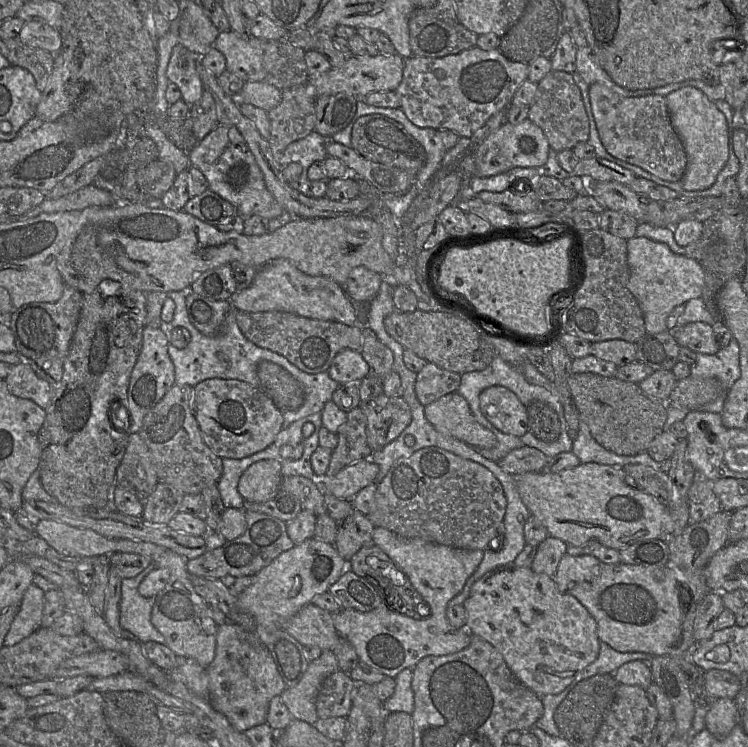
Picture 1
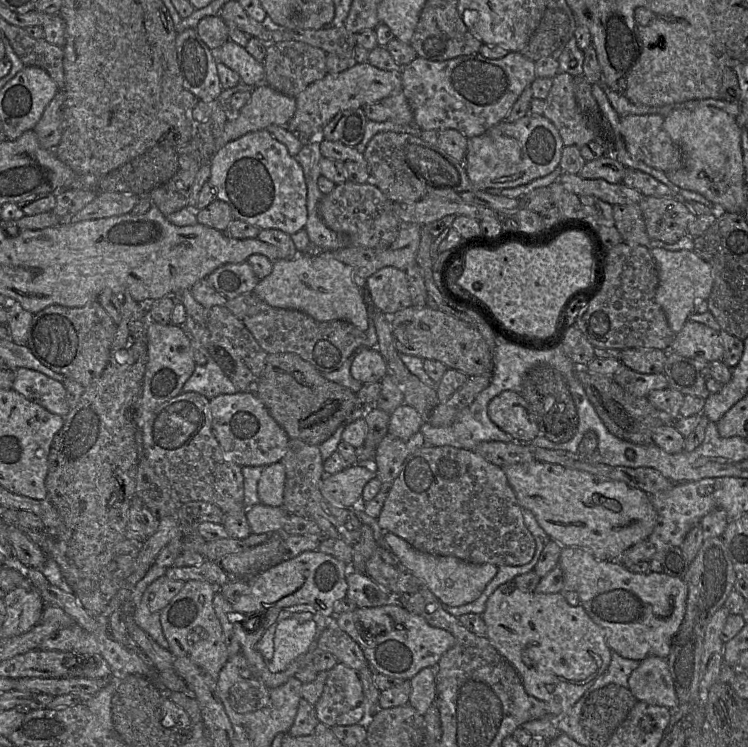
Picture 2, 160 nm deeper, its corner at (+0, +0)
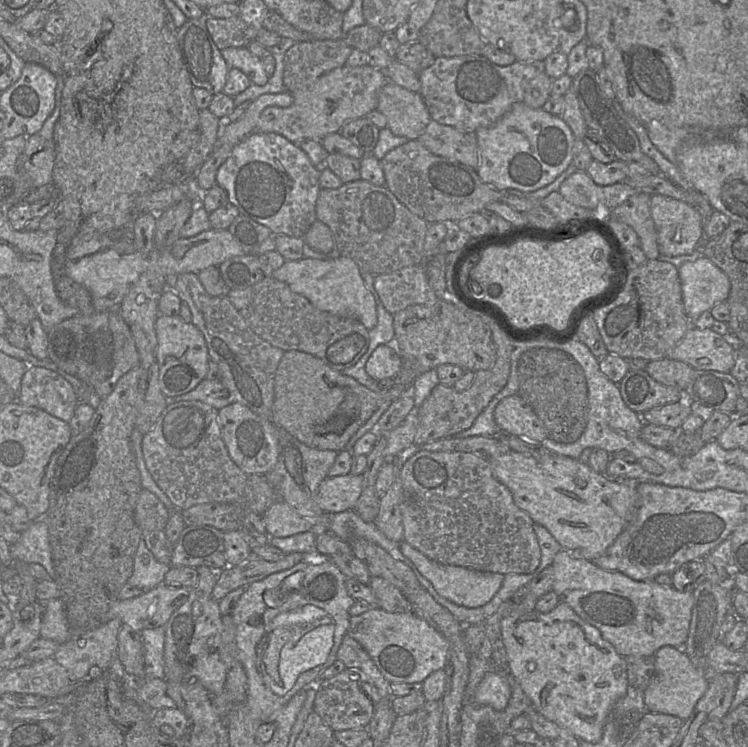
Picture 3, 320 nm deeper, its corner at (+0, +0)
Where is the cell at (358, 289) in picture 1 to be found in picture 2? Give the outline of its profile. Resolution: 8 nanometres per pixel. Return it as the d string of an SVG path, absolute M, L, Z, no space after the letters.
M383 267L367 278L365 287L368 289L375 307L386 316L392 316L397 311L412 306L408 278L405 271L394 267Z

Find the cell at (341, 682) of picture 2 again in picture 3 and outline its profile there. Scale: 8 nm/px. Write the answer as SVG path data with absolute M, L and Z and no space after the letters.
M345 668L341 673L330 679L315 682L314 686L317 686L313 705L314 711L332 731L367 729L373 716L374 704L364 690L364 683L359 672Z

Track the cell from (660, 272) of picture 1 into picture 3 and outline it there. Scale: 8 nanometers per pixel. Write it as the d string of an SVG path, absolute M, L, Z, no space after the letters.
M707 258L684 262L677 272L685 315L691 323L716 304L726 301L730 292L729 279Z

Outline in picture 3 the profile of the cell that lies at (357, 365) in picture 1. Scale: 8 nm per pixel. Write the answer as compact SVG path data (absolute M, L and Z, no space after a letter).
M379 345L366 362L365 371L370 378L380 381L394 378L401 366L402 359L395 345Z

